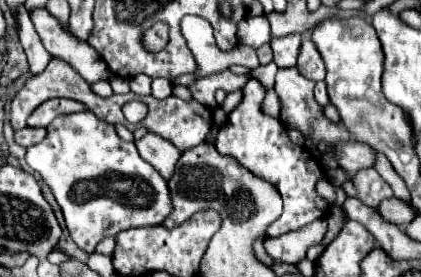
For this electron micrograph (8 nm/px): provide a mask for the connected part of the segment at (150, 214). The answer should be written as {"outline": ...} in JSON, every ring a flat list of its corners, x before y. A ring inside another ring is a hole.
{"outline":[[91,111,55,117,47,125,47,137,35,147,27,149,25,161,33,171,41,175,45,185,53,191,63,211,71,239,87,253,93,253,97,243,105,237,115,237,123,229,161,225,161,221,171,213,167,181,159,175,159,171,155,171,147,161,139,157,135,143,123,141,111,123,99,119]]}

